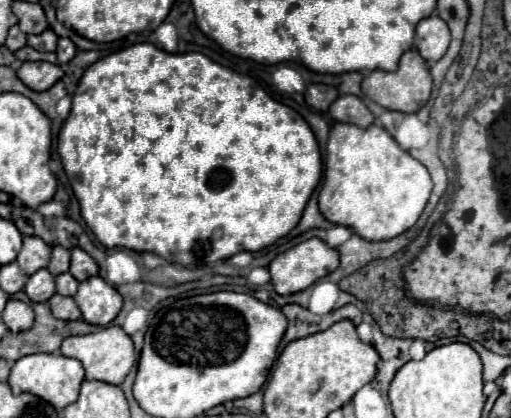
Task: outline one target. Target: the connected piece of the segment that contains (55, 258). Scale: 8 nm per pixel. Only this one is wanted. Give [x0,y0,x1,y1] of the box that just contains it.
[47,246,71,276]

